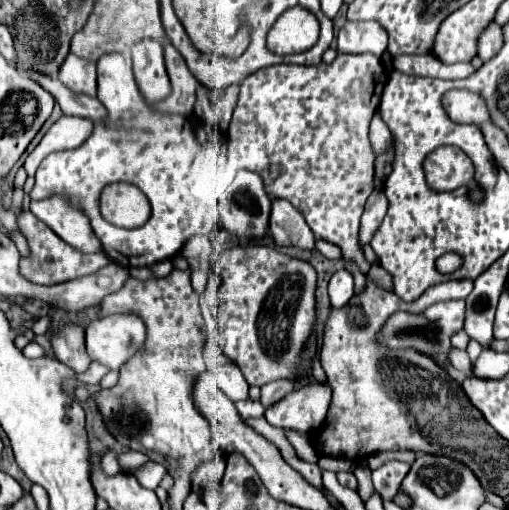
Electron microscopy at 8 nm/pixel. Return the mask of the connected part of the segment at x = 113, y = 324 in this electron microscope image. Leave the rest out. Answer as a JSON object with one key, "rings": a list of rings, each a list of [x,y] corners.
{"rings":[[[130,312],[104,316],[86,328],[86,350],[92,360],[106,364],[110,370],[118,370],[138,352],[138,342],[132,340],[132,334],[140,334],[142,348],[146,326],[140,316]]]}

